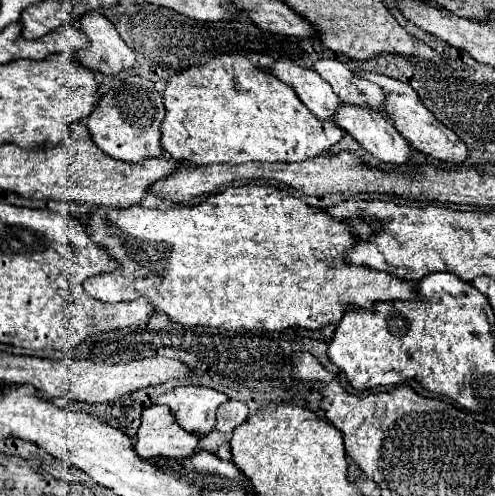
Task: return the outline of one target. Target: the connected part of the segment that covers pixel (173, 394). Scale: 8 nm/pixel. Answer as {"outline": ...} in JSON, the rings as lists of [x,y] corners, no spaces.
{"outline":[[[184,384],[158,396],[154,402],[170,406],[176,412],[176,418],[180,420],[180,426],[184,426],[184,430],[204,436],[206,432],[214,430],[216,408],[226,400],[230,398],[214,388]]]}

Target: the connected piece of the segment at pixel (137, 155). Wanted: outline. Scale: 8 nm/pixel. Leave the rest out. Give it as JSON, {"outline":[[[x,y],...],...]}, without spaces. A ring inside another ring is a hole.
{"outline":[[[136,78],[136,84],[126,82],[124,86],[112,88],[106,96],[102,96],[94,114],[88,116],[86,126],[94,144],[108,156],[124,162],[140,162],[144,158],[162,156],[160,124],[164,120],[164,114],[162,94],[154,88],[152,82]]]}

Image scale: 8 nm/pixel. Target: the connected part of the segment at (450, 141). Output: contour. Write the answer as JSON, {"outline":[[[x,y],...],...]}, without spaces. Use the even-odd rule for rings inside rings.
{"outline":[[[354,70],[354,76],[376,82],[384,90],[386,100],[382,104],[382,110],[394,122],[396,130],[410,142],[410,146],[414,146],[416,150],[420,150],[420,152],[424,152],[424,154],[428,154],[436,160],[442,160],[442,162],[462,162],[462,160],[466,160],[466,156],[468,156],[466,144],[460,138],[456,138],[456,134],[452,130],[448,130],[444,124],[440,124],[440,122],[436,122],[436,118],[432,118],[432,112],[426,110],[426,106],[420,102],[418,94],[412,90],[412,86],[408,86],[400,80],[382,76],[378,72]]]}

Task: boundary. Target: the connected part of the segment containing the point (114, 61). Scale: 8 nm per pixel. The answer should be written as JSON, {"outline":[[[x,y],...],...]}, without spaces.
{"outline":[[[86,12],[80,18],[80,30],[88,38],[88,48],[80,50],[76,58],[106,76],[116,76],[134,66],[134,52],[122,42],[116,28],[100,12]]]}

